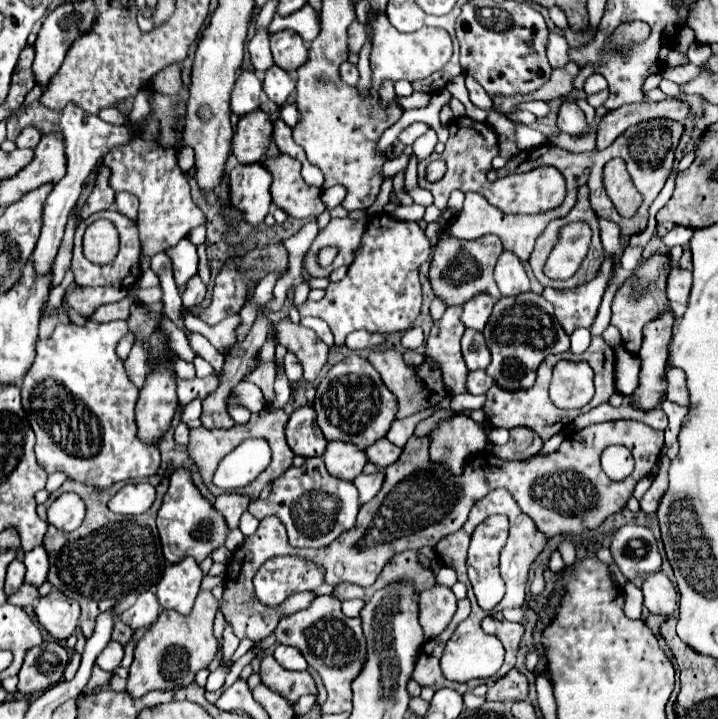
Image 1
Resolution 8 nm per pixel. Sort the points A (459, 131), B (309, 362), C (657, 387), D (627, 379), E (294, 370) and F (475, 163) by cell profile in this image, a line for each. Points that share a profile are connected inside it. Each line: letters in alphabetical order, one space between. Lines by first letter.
A F
B
C
D
E

